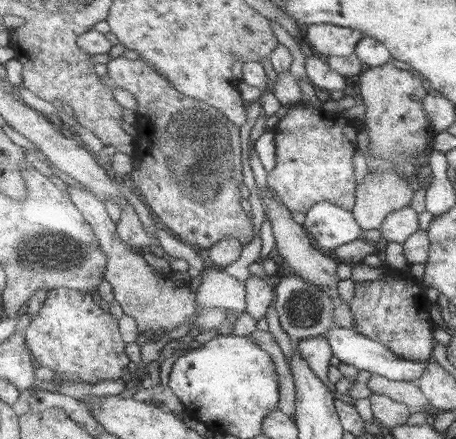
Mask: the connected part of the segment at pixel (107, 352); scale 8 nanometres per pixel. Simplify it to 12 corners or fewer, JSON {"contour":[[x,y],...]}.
{"contour":[[51,289],[25,332],[63,386],[131,364],[120,319],[90,293]]}

